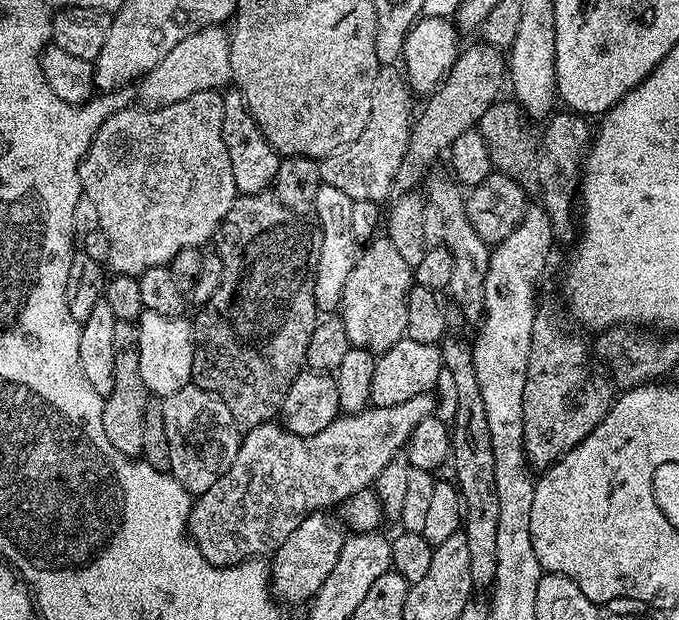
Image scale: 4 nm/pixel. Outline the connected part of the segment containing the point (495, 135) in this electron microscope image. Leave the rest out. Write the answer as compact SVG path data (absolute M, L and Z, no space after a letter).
M500 98L491 104L482 114L478 125L486 142L486 150L490 150L492 167L495 171L517 180L526 190L536 188L540 195L539 203L552 220L553 241L575 241L578 228L574 220L572 224L572 200L574 204L578 196L584 158L594 135L593 125L588 125L591 123L583 115L573 114L568 110L557 111L543 125L544 137L539 140L534 133L528 132L521 109L511 99L508 100Z

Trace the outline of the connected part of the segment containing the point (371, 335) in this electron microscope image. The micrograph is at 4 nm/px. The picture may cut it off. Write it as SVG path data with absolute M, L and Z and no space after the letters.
M376 238L357 255L354 270L350 270L350 278L346 278L346 290L340 299L338 315L346 326L346 338L354 348L364 348L373 354L390 350L400 340L407 337L406 330L406 298L414 283L414 269L398 254L394 242L387 238Z

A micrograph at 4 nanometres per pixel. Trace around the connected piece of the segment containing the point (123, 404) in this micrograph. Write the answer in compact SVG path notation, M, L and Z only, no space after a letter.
M116 321L114 326L114 390L104 397L102 410L102 427L106 430L106 438L110 438L114 450L133 458L142 453L142 414L146 414L146 402L149 391L142 382L139 369L138 350L139 330L130 321Z

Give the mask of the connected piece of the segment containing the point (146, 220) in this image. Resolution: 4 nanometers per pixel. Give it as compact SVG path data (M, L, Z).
M213 90L211 92L195 92L190 94L190 98L186 98L182 102L174 102L170 106L162 106L161 108L144 106L120 108L117 112L113 111L109 114L106 122L102 122L98 134L94 134L94 138L88 147L88 152L84 156L82 163L80 163L80 187L82 192L90 197L98 209L99 231L104 232L106 238L110 238L110 254L108 255L107 267L113 273L139 278L143 272L150 270L154 266L159 264L171 265L174 254L178 254L178 250L204 246L207 240L209 243L215 237L216 229L220 227L222 218L226 218L230 206L238 195L234 186L234 170L230 170L230 154L226 154L226 142L222 142L223 105L223 95L219 91Z

